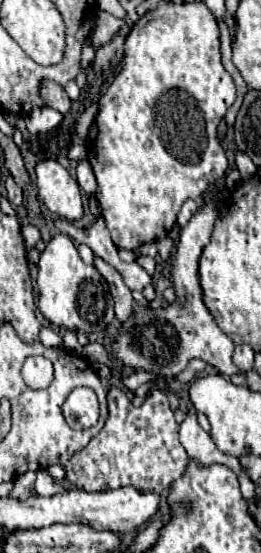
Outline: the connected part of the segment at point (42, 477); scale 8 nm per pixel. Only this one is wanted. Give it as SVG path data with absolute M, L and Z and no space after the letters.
M39 469L39 471L37 471L37 481L35 481L35 487L33 487L33 491L35 491L37 495L51 497L51 495L55 495L55 493L61 493L61 491L65 491L65 489L63 489L63 485L55 483L55 481L49 477L49 473L47 473L45 469Z

